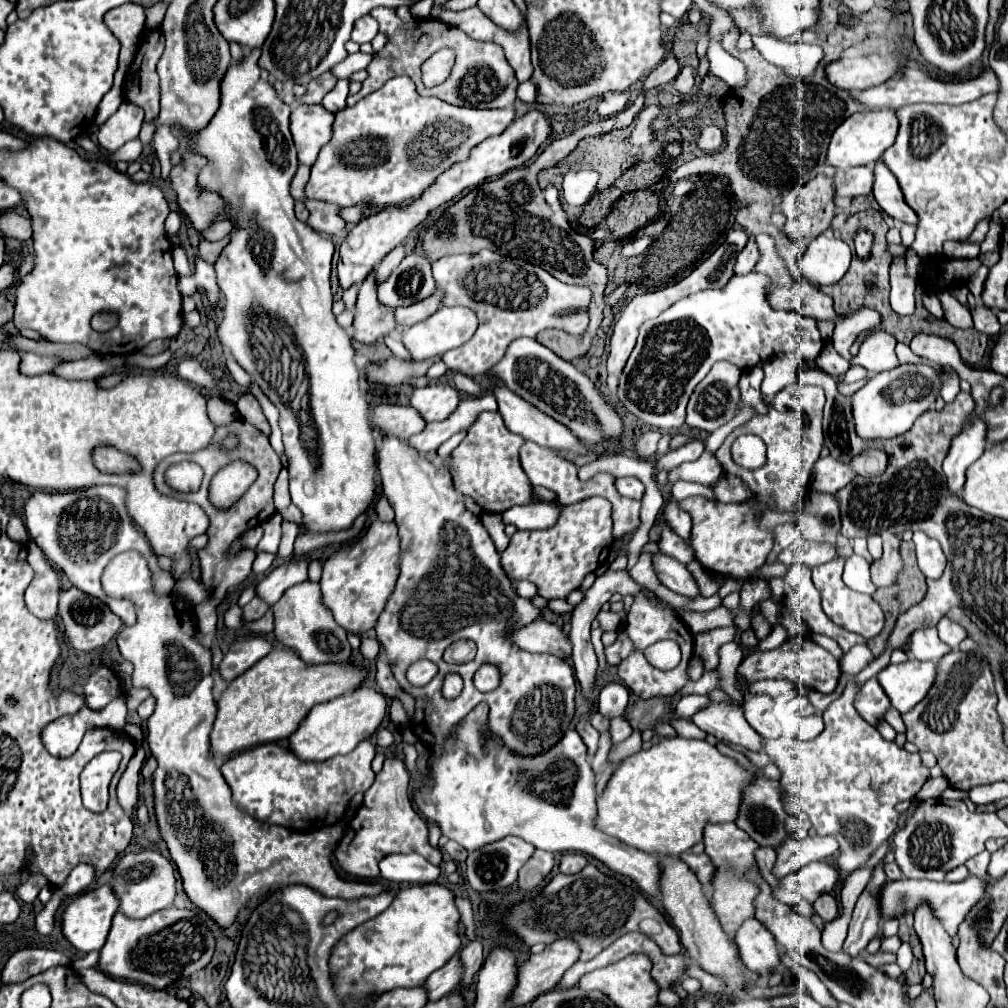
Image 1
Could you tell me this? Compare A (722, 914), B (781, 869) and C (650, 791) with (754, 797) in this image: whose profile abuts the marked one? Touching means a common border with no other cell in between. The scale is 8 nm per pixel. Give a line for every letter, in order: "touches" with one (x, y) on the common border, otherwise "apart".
A: touches (747, 833)
B: touches (783, 842)
C: touches (743, 798)

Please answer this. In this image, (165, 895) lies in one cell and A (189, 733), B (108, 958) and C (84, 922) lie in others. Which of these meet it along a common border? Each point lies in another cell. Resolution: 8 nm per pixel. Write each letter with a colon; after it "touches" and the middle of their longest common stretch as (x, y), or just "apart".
A: touches (172, 861)
B: touches (142, 917)
C: touches (115, 893)

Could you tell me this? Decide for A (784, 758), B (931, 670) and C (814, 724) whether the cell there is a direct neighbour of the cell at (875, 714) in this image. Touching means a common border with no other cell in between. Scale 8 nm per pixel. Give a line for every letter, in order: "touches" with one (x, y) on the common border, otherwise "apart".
A: touches (859, 712)
B: touches (883, 690)
C: apart

